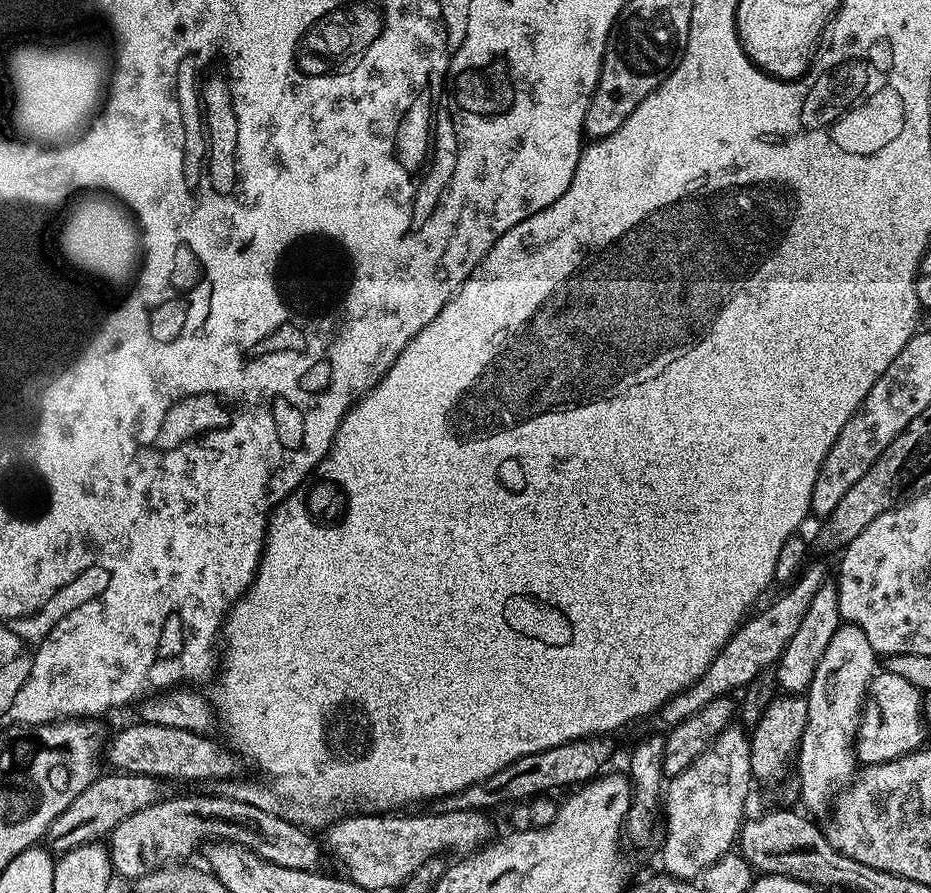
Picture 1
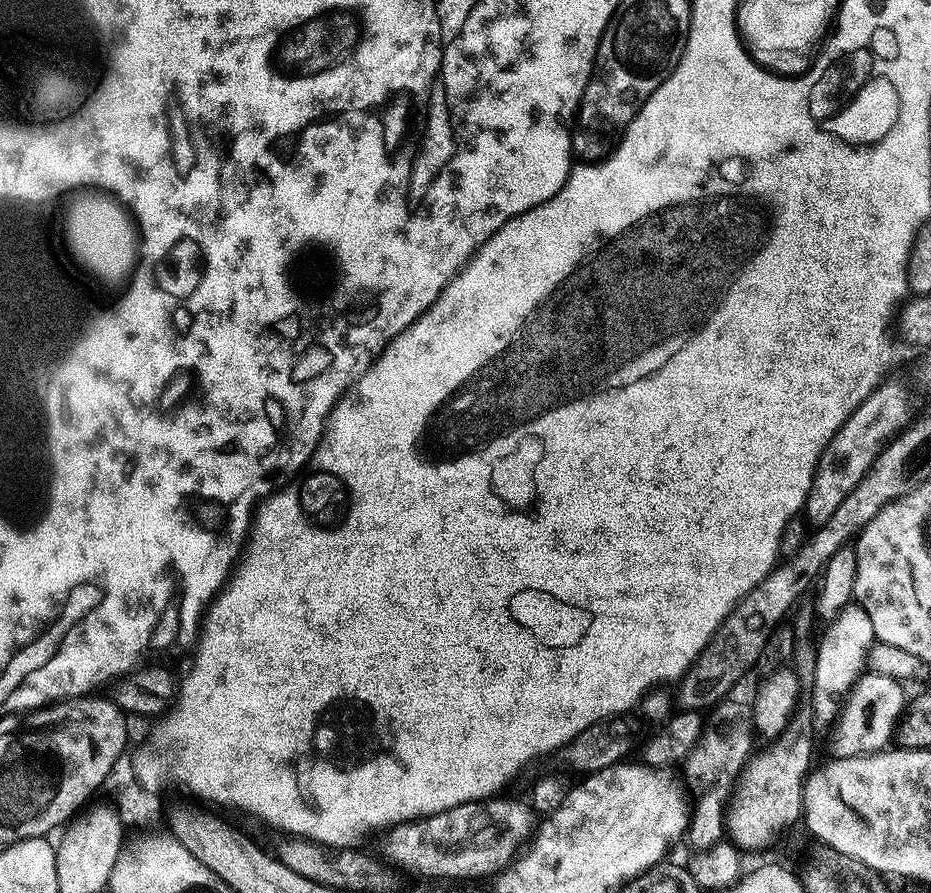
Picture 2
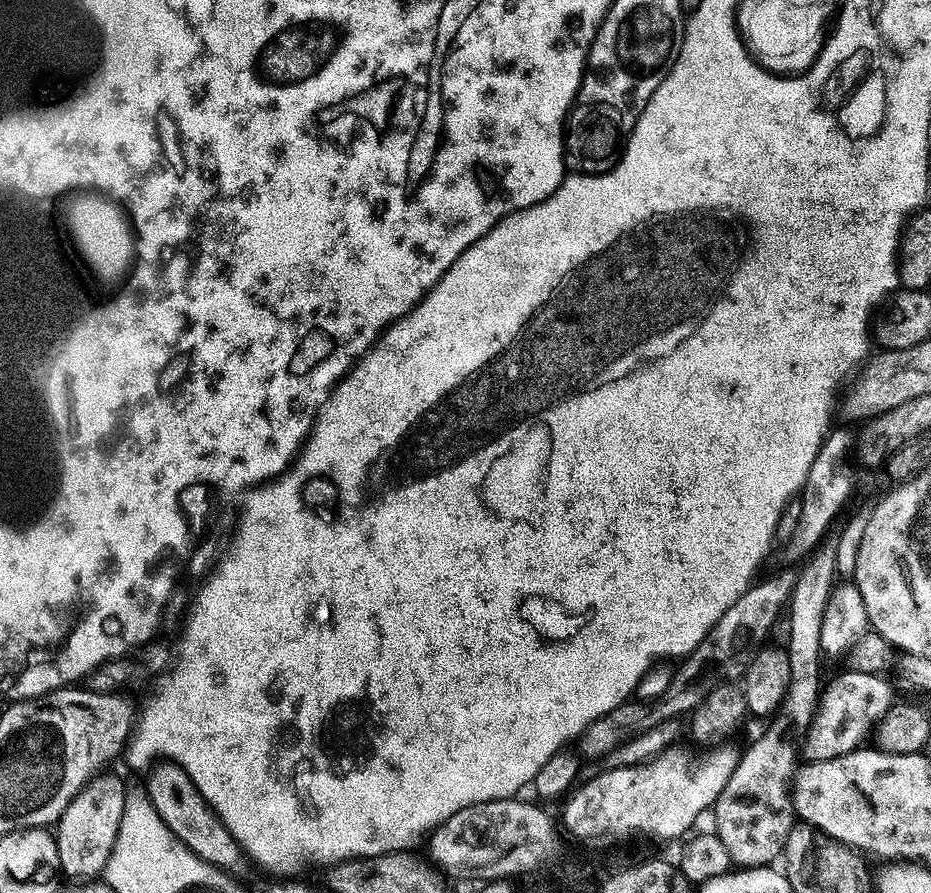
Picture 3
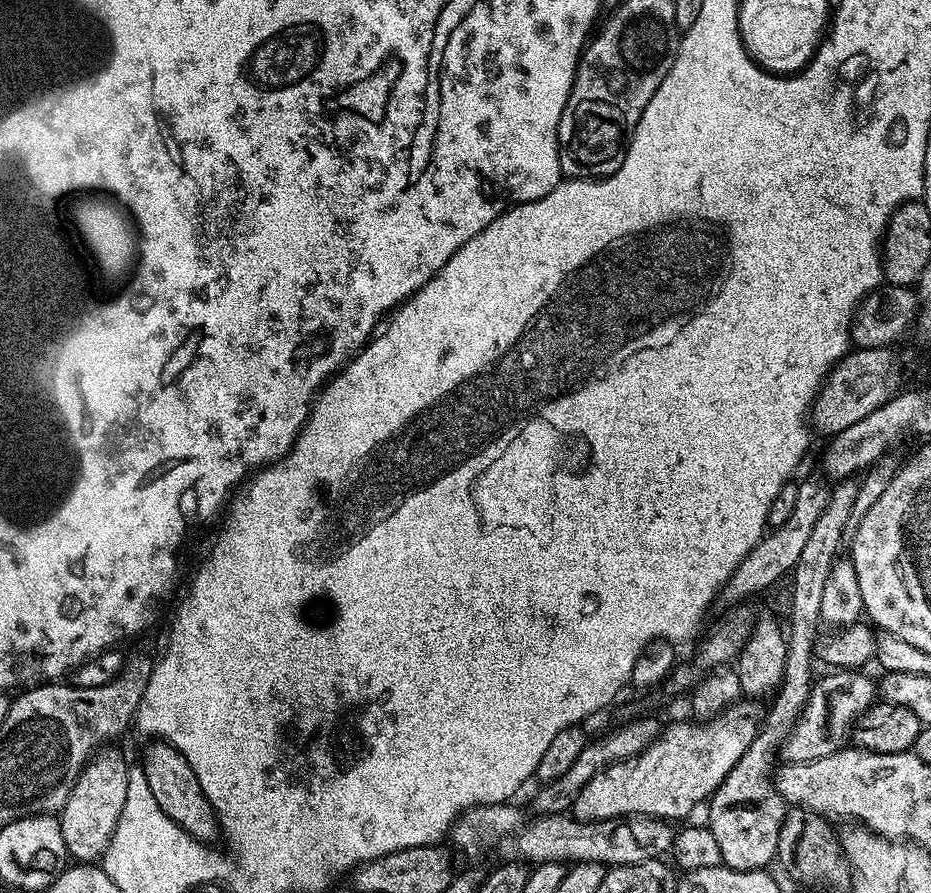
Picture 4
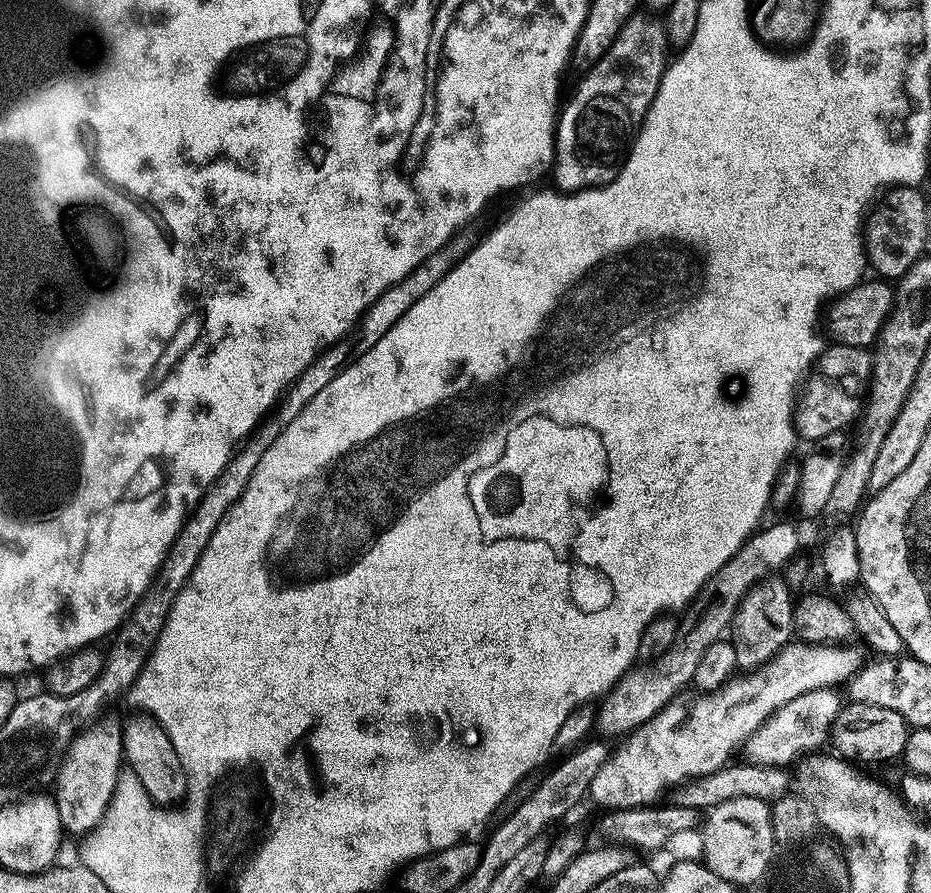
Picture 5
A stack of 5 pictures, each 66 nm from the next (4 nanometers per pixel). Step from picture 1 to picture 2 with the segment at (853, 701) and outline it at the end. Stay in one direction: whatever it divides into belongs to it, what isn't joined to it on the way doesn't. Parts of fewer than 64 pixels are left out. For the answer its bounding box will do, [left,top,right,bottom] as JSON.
[812,604,876,730]

